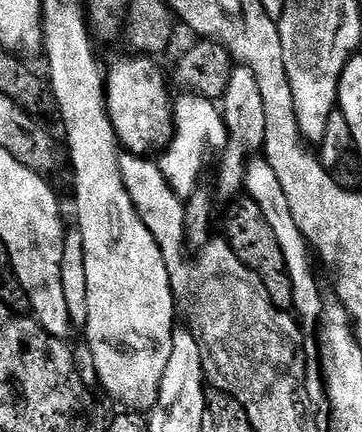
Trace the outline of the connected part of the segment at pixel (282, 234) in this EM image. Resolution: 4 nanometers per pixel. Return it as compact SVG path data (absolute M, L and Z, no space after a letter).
M264 159L251 160L246 166L244 189L260 207L260 211L264 211L264 219L268 219L268 224L272 226L280 247L285 251L286 270L290 272L294 292L292 309L297 320L303 326L317 326L324 308L324 300L322 301L322 293L318 290L318 281L314 278L313 271L310 270L310 257L305 249L305 245L308 245L307 238L300 231L300 227L296 227L296 219L292 219L292 207L288 207L288 198L284 196L284 187L280 187L280 179L276 179L276 171L272 171L272 167L268 167Z

